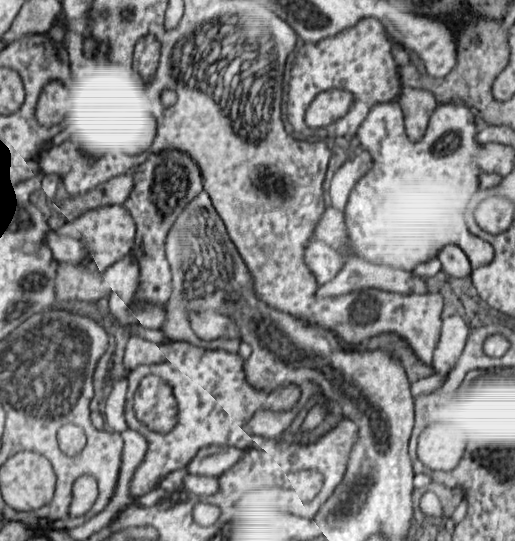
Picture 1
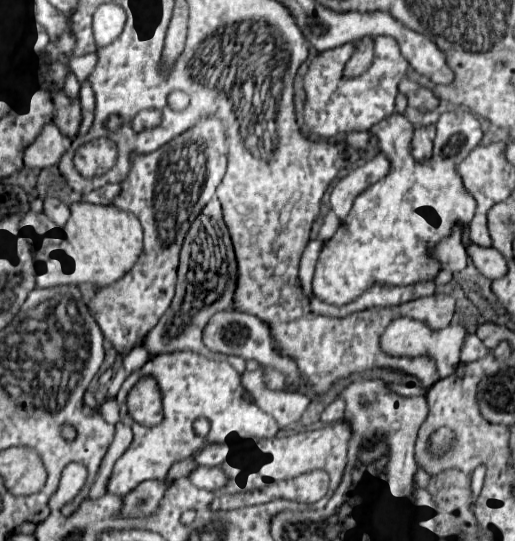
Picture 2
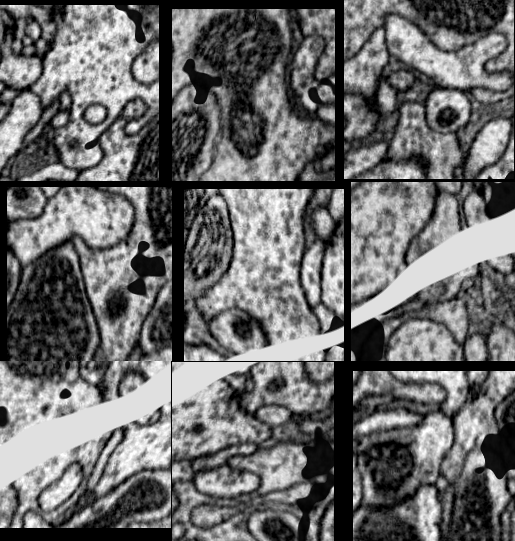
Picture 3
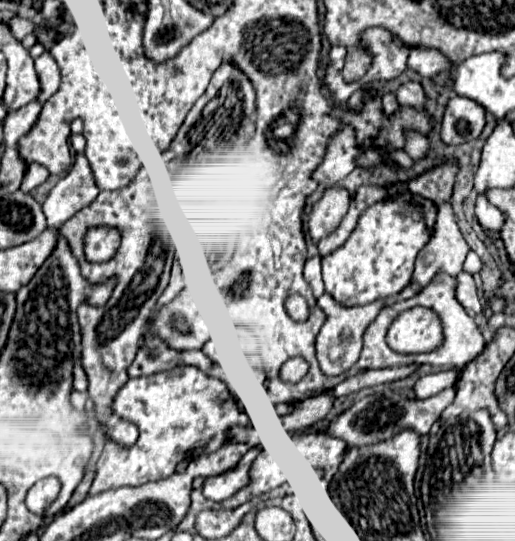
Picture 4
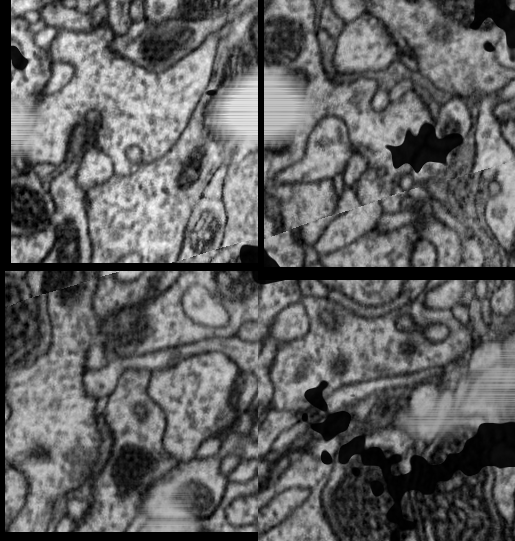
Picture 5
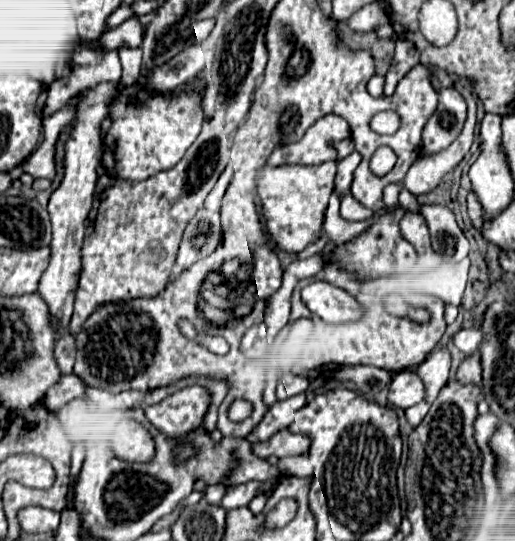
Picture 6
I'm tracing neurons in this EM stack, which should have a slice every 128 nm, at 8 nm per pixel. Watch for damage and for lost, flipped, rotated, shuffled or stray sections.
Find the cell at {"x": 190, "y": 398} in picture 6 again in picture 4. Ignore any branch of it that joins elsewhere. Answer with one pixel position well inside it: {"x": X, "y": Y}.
{"x": 181, "y": 413}

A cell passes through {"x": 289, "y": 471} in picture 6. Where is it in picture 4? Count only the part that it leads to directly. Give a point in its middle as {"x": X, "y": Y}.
{"x": 381, "y": 416}

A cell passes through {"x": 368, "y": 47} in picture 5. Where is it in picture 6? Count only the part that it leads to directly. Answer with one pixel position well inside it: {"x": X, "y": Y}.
{"x": 370, "y": 15}

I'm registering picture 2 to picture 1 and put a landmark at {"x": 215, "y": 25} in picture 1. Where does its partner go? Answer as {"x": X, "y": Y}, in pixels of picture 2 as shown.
{"x": 221, "y": 32}

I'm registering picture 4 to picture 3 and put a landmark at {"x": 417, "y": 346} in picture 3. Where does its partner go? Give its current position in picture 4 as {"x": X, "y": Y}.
{"x": 416, "y": 332}

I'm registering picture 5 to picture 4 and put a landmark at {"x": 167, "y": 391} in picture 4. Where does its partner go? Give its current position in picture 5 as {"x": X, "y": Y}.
{"x": 192, "y": 373}

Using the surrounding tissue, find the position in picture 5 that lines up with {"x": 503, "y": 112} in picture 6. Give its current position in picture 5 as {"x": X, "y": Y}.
{"x": 504, "y": 122}

